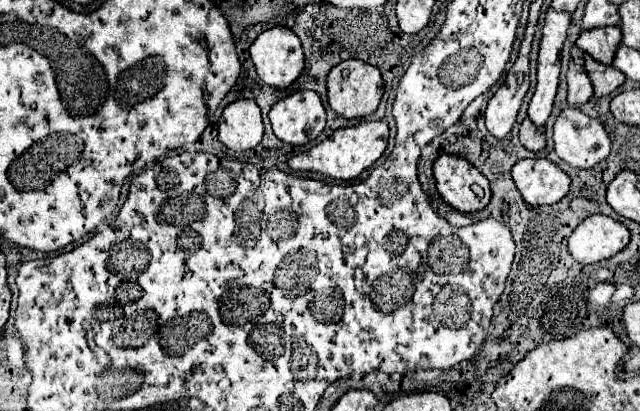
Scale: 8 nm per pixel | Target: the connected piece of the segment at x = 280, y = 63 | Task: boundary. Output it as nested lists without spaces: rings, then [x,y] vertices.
[[[275,26],[259,34],[249,54],[259,78],[275,88],[287,88],[303,70],[301,40],[285,26]]]

